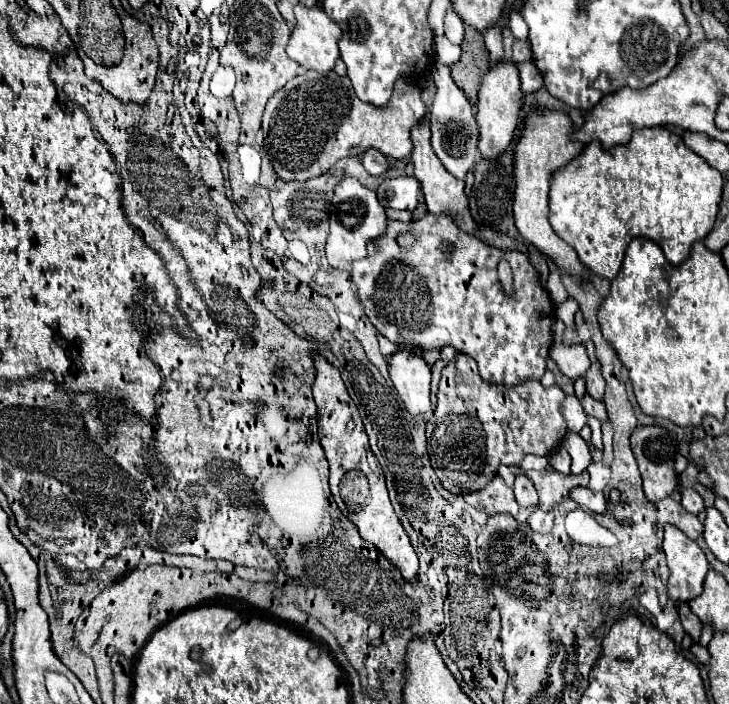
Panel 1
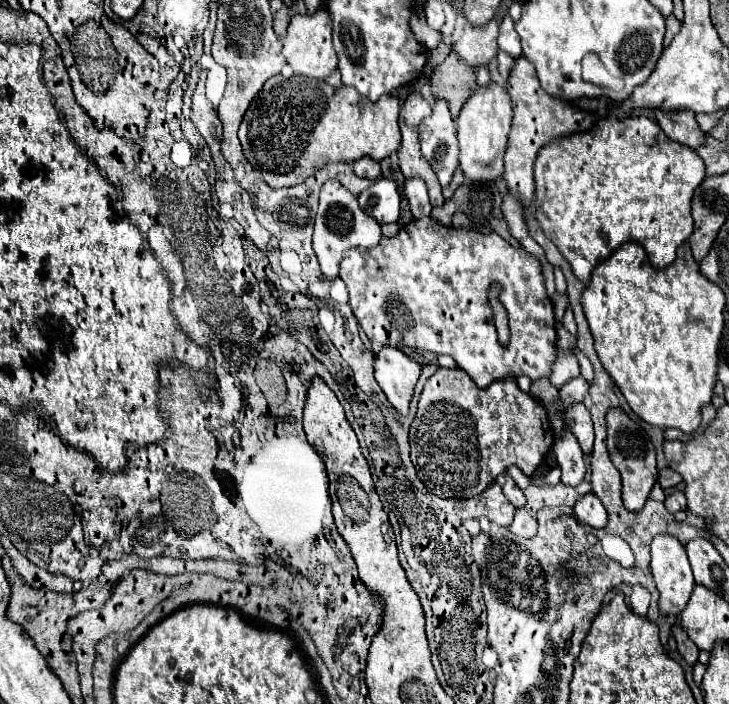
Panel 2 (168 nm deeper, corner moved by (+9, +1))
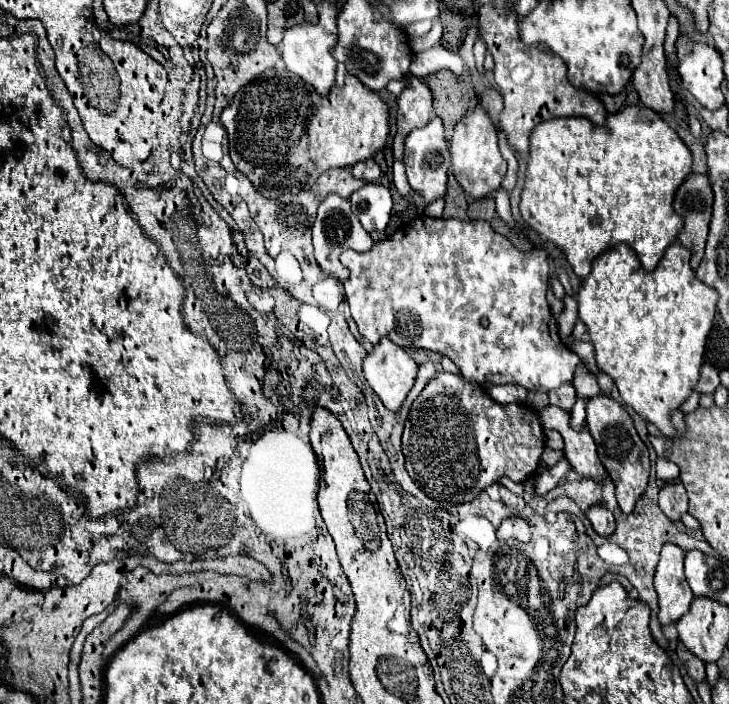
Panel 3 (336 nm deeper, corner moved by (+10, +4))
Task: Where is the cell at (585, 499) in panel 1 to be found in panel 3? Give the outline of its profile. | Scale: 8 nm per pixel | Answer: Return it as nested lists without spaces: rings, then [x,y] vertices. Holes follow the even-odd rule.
[[[595,505],[595,507],[587,509],[587,517],[597,535],[609,537],[615,531],[615,517],[605,505]]]

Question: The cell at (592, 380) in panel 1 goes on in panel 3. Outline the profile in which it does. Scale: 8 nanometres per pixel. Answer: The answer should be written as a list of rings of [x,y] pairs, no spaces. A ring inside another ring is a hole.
[[[561,385],[561,387],[548,392],[549,404],[569,411],[577,399],[577,393],[573,385]]]

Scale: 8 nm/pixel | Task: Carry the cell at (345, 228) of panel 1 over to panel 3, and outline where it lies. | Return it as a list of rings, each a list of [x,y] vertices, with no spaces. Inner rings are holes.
[[[331,193],[329,197],[325,197],[325,201],[319,205],[317,211],[317,219],[313,223],[313,247],[315,247],[315,259],[321,265],[321,269],[329,275],[335,275],[339,281],[347,281],[349,279],[349,271],[341,265],[339,261],[339,253],[343,253],[345,249],[355,249],[355,251],[369,251],[373,247],[373,239],[371,235],[361,227],[361,223],[357,221],[357,217],[351,211],[351,205],[347,199],[337,197],[335,193]]]

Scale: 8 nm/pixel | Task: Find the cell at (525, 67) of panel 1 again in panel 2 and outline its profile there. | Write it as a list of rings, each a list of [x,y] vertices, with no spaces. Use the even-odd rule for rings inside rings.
[[[498,52],[498,70],[500,70],[500,74],[502,74],[504,80],[510,78],[512,68],[514,68],[514,58],[508,56],[506,52]]]

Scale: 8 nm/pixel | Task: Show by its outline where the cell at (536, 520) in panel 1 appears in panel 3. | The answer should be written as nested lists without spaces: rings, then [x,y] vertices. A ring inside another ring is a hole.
[[[513,515],[497,527],[497,539],[517,539],[527,543],[531,539],[531,529],[523,515]]]

